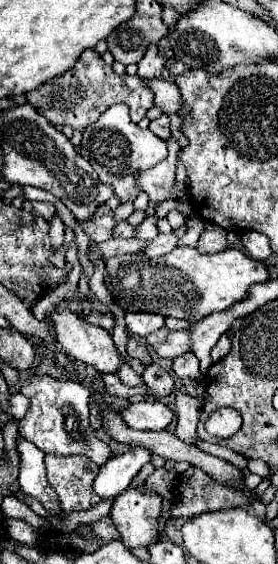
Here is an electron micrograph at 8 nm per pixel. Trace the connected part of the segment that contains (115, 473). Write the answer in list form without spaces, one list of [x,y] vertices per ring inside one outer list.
[[[133,447],[131,451],[109,459],[99,475],[93,481],[93,491],[105,501],[105,499],[113,499],[117,495],[121,495],[131,481],[135,479],[135,475],[141,471],[141,467],[151,459],[151,453],[147,449],[141,447]]]

